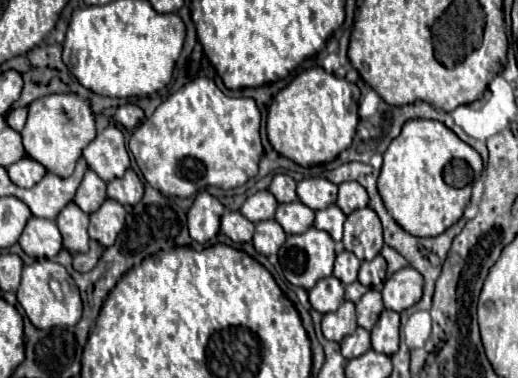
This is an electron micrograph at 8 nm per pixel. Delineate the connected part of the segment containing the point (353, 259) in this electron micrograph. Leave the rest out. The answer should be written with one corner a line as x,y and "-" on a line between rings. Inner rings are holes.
339,250
337,258
335,258
335,268
333,268
333,276
337,276
343,284
351,284
357,280
357,272
359,272
359,258
353,252
347,250

